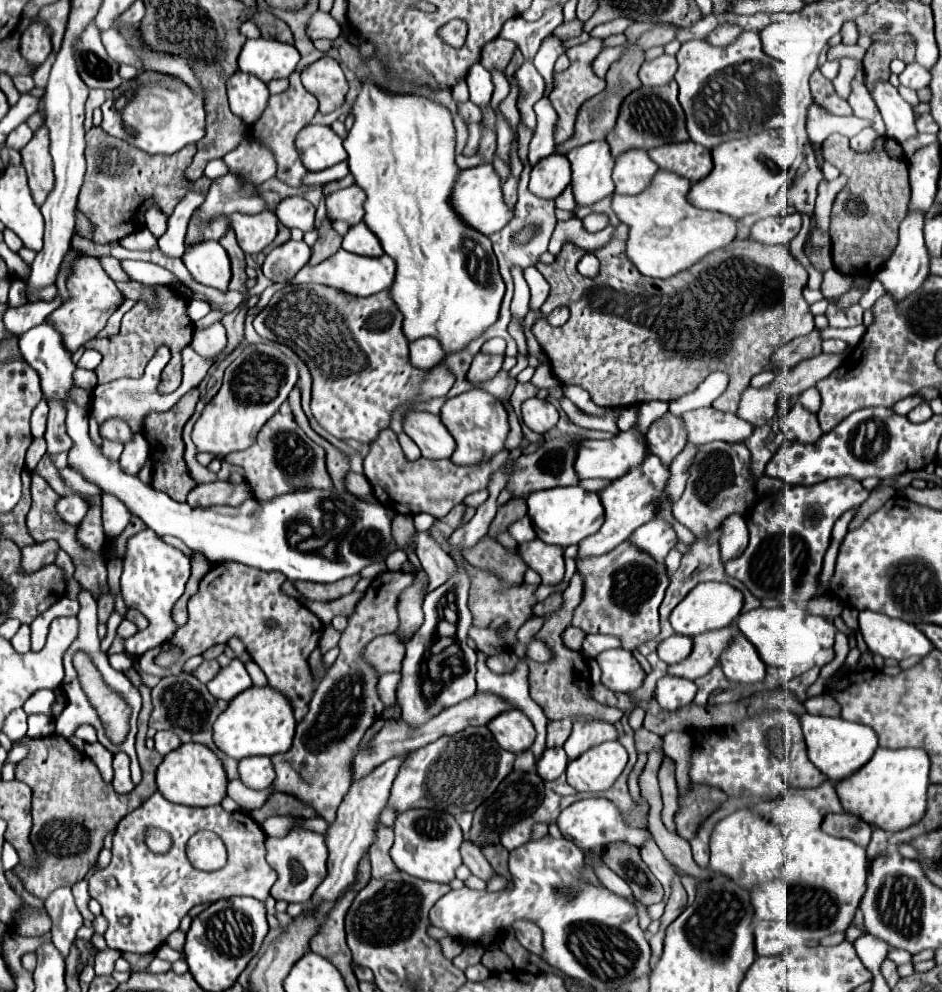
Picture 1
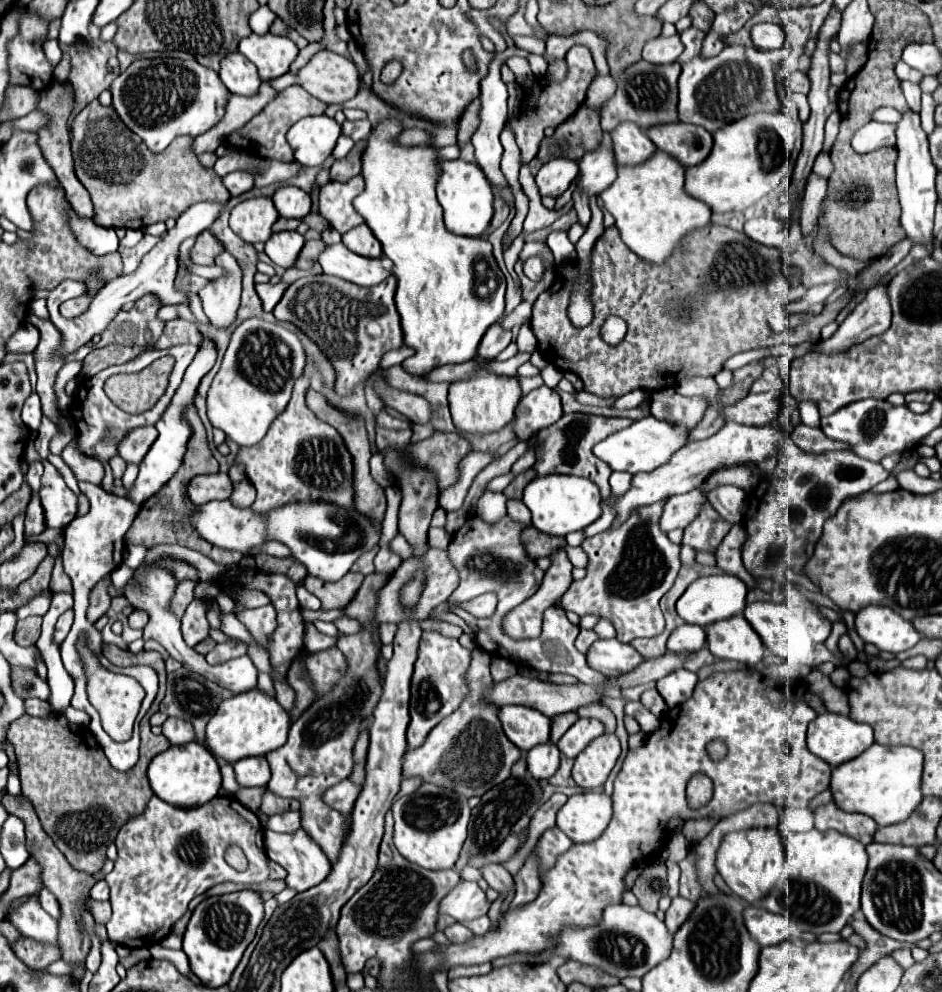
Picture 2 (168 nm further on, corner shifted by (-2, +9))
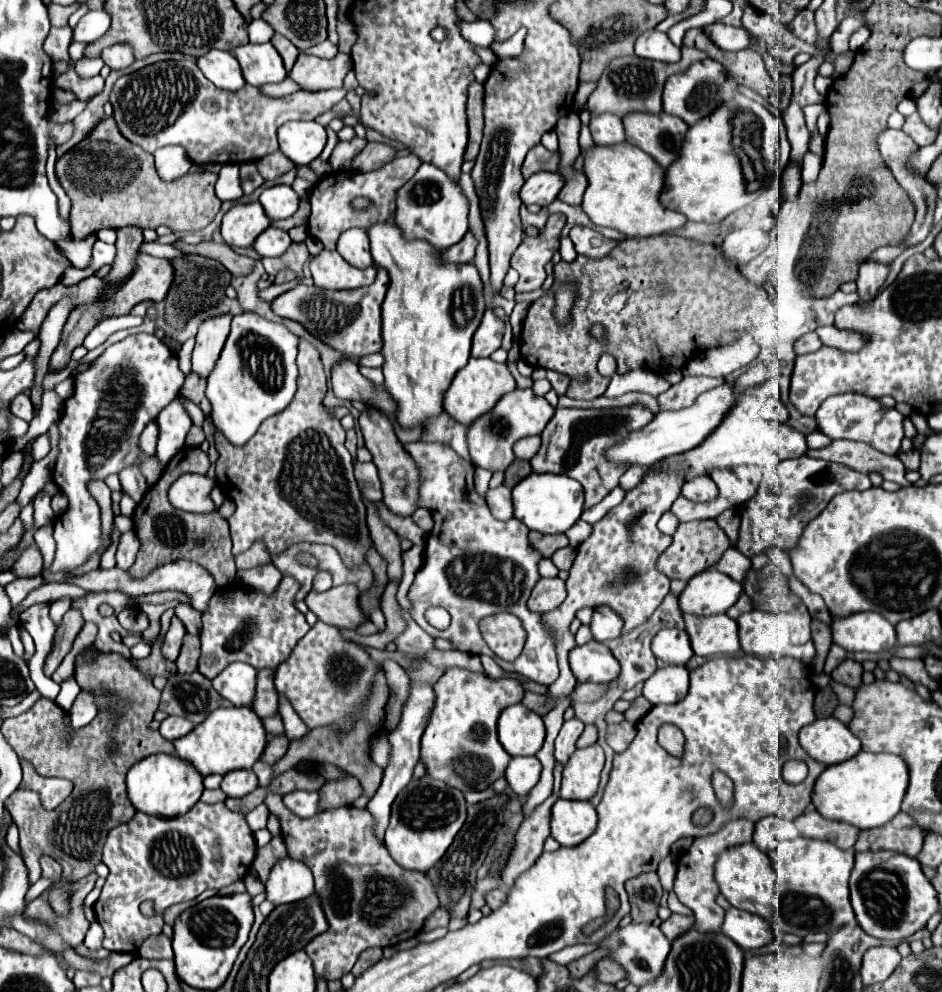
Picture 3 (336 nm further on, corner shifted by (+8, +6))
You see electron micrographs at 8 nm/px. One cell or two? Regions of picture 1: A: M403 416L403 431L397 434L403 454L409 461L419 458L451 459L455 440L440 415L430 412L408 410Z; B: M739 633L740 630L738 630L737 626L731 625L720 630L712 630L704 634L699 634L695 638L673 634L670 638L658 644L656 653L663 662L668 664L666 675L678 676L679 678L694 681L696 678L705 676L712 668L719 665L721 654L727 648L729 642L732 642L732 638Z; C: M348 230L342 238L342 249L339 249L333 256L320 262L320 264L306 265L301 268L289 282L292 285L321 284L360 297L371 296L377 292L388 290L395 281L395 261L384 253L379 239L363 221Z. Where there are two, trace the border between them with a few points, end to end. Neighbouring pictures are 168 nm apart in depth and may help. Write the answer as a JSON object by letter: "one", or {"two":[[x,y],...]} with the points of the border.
{"A":{"two":[[404,431],[420,449],[419,451],[422,456]]},"B":{"two":[[693,638],[690,652],[680,661],[668,665]]},"C":{"two":[[342,249],[366,256],[378,256],[384,253]]}}

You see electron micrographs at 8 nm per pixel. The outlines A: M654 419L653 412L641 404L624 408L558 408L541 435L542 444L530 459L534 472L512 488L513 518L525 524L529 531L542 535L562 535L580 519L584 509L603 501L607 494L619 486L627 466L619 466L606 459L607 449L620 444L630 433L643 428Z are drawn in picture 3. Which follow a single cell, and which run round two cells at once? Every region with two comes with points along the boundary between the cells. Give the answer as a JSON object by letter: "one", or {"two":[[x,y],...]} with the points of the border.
{"A":{"two":[[534,472],[559,472],[575,479],[582,486],[584,508]]}}

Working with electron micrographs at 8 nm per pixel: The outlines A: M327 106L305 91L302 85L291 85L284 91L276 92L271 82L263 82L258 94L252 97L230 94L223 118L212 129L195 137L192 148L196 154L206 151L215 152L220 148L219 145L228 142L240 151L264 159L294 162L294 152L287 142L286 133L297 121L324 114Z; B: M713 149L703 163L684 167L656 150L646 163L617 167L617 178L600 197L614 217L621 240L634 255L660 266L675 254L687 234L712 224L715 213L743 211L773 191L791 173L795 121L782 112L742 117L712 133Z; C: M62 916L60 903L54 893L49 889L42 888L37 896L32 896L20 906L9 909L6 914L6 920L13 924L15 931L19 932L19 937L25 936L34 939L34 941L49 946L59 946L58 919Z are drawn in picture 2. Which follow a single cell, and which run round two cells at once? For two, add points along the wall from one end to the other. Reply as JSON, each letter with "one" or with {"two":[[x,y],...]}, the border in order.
{"A":{"two":[[277,92],[261,110],[245,124],[234,130],[227,137],[227,141]]},"B":{"two":[[686,168],[683,182],[684,188],[692,196],[702,200],[711,208]]},"C":{"two":[[37,896],[40,906],[57,920]]}}

